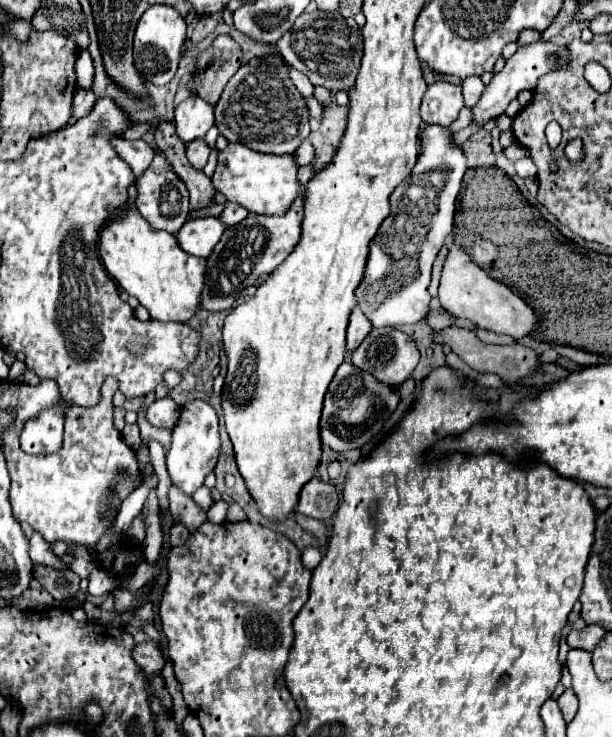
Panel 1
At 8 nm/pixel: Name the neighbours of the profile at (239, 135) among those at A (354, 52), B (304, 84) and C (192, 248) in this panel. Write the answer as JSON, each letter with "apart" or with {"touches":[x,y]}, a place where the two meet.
{"A":{"touches":[283,57]},"B":{"touches":[294,85]},"C":"apart"}

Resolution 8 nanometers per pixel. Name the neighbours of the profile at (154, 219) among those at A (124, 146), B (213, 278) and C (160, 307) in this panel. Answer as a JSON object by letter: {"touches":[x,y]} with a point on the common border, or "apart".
{"A":{"touches":[147,166]},"B":"apart","C":{"touches":[149,224]}}

